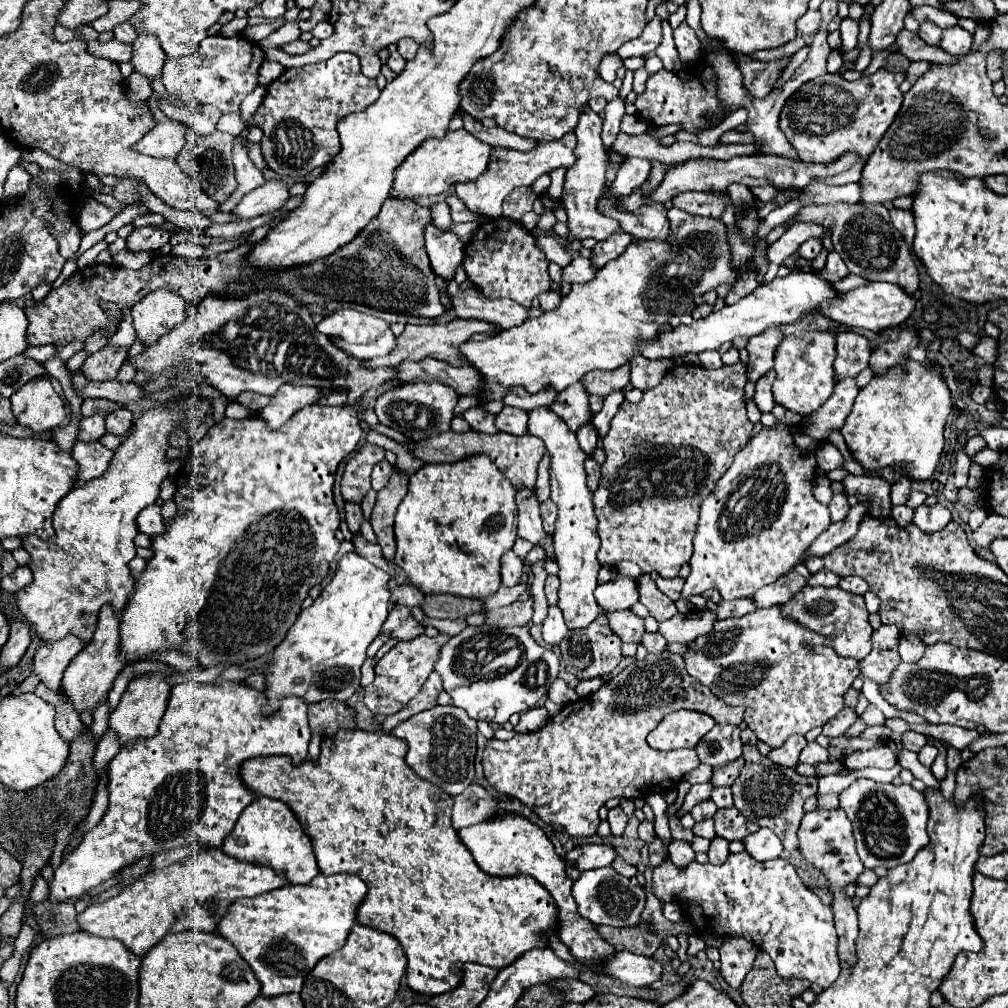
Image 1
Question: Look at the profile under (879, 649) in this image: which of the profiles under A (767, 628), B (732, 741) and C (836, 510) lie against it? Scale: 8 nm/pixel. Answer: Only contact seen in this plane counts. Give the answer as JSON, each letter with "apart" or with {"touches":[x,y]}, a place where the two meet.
{"A":{"touches":[859,668]},"B":"apart","C":"apart"}

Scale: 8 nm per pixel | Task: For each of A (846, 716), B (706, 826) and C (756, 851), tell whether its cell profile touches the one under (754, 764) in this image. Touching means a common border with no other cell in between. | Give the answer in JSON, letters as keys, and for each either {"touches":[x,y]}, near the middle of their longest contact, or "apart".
{"A":"apart","B":"apart","C":{"touches":[775,834]}}

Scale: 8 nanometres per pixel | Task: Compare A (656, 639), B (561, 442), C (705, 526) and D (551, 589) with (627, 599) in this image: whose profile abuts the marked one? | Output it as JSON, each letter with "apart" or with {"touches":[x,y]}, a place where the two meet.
{"A":"apart","B":{"touches":[596,598]},"C":"apart","D":"apart"}

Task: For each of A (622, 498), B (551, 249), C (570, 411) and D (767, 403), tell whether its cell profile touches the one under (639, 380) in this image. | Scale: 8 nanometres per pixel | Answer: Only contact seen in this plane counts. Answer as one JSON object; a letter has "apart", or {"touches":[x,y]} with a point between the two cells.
{"A":{"touches":[660,380]},"B":"apart","C":"apart","D":"apart"}

